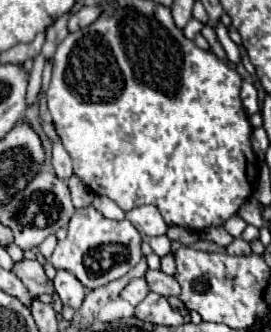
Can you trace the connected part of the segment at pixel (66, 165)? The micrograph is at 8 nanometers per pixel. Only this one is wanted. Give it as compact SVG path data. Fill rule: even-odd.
M60 140L52 142L52 166L60 180L68 180L72 176L72 160Z

